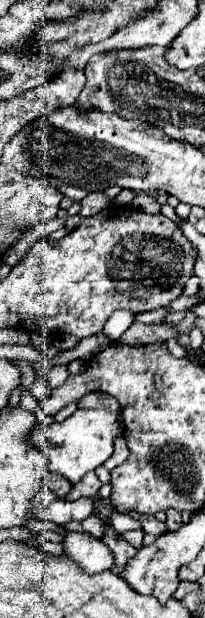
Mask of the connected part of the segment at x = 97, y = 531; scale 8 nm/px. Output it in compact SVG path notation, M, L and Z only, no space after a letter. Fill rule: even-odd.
M95 514L91 518L81 520L81 522L67 522L67 524L63 524L63 528L67 532L87 532L87 534L91 534L95 538L103 536L103 522Z

